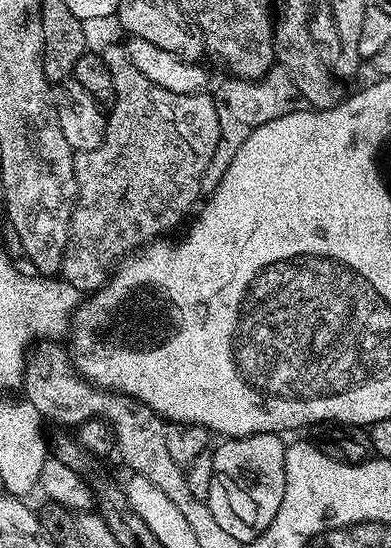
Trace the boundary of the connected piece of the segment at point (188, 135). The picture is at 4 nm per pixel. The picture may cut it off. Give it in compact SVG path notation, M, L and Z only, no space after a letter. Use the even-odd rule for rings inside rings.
M121 44L108 46L101 56L112 75L114 99L106 122L106 138L100 147L78 153L74 159L78 210L72 215L66 256L62 259L60 270L61 276L83 295L101 289L108 280L108 274L119 262L151 241L173 234L170 232L190 212L190 216L195 212L203 196L201 179L208 170L208 163L212 163L213 152L220 139L215 98L209 92L173 93L164 87L156 87L156 83L144 79L144 75L136 71Z

